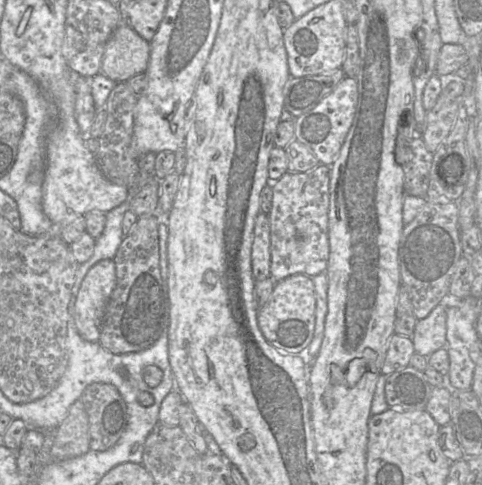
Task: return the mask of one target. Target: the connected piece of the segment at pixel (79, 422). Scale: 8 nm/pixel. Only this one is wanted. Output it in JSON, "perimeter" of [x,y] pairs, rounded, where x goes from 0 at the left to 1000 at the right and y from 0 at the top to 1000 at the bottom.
{"perimeter":[[[156,827],[118,880],[104,944],[127,951],[174,938],[187,928],[185,868],[170,827]]]}

